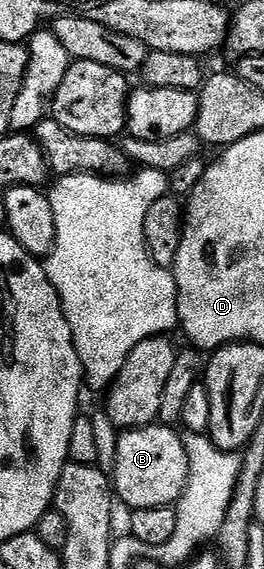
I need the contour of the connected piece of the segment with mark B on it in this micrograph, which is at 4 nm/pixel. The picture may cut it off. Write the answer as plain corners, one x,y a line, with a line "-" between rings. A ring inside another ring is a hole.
160,423
145,425
142,429
126,429
118,436
111,468
112,492
116,500
129,505
130,510
176,506
189,474
182,434
176,428

